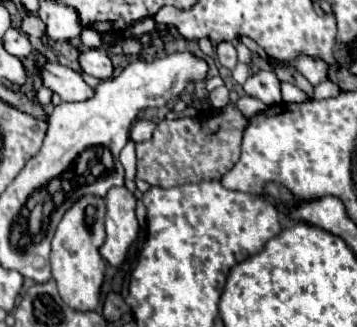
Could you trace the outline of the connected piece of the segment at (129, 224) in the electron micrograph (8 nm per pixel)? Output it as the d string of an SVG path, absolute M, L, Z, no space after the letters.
M115 187L105 197L107 203L107 237L101 245L101 257L119 267L125 257L129 245L135 241L139 233L139 223L135 217L135 197L125 187Z

